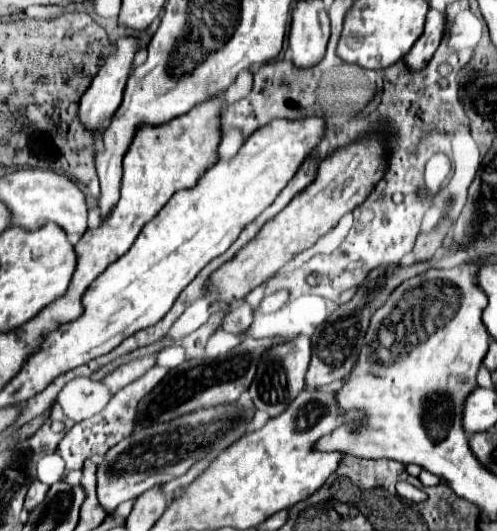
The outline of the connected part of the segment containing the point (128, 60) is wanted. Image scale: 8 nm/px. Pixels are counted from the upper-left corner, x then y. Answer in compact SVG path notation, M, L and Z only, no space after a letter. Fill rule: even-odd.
M121 37L115 45L113 51L109 53L109 57L105 59L105 65L99 69L99 73L95 75L93 83L89 85L89 89L85 91L85 95L81 97L79 103L79 119L83 123L83 127L87 127L91 133L101 135L103 125L115 115L115 111L121 105L121 97L123 97L123 89L129 77L129 69L133 67L135 55L139 51L139 41L135 37Z

